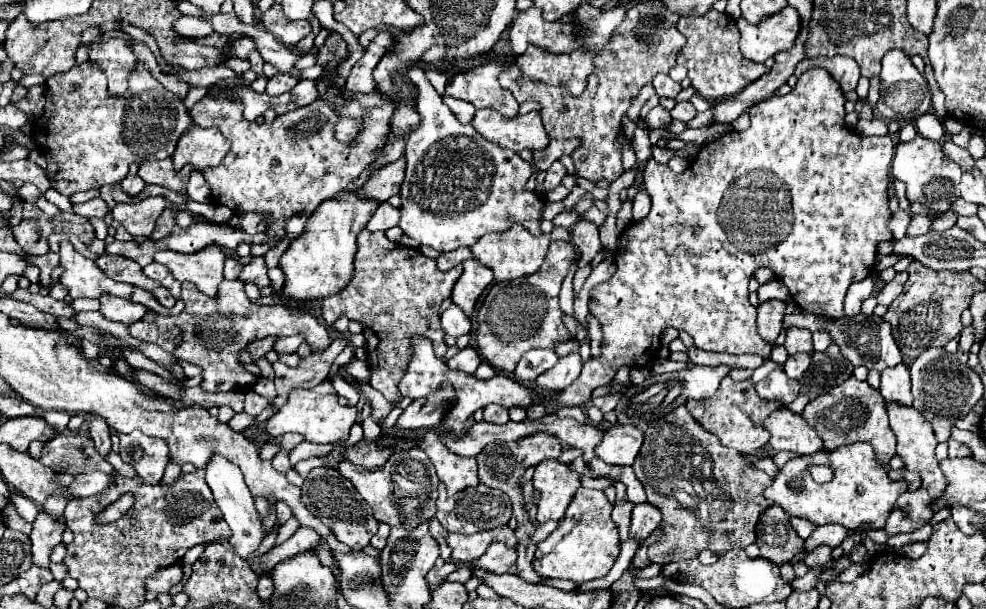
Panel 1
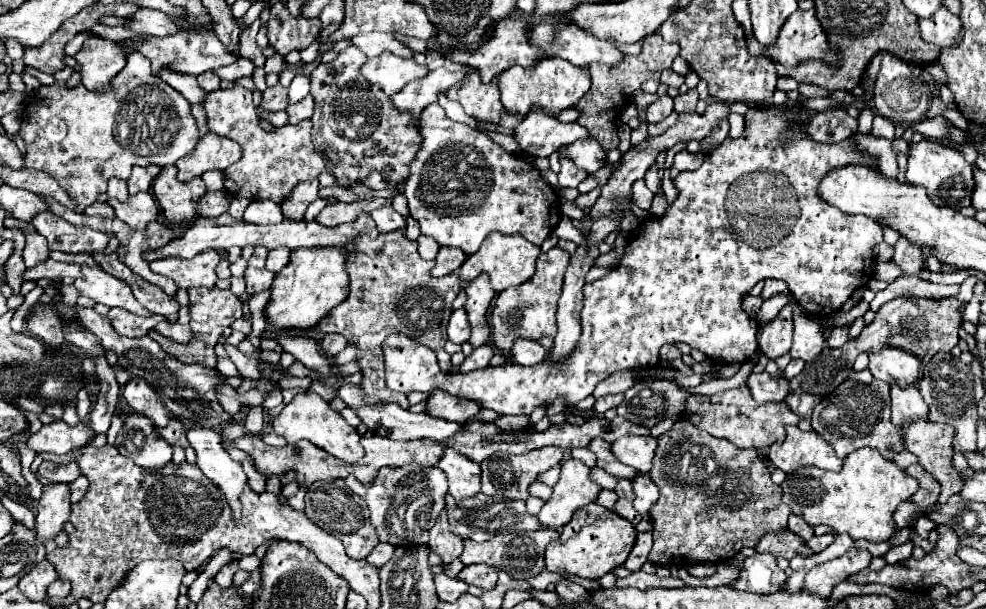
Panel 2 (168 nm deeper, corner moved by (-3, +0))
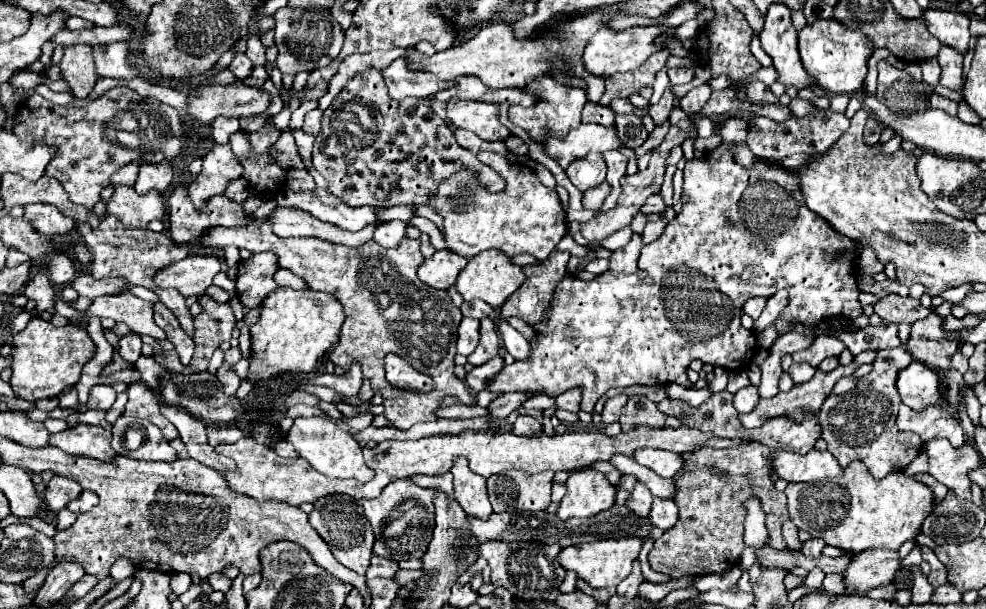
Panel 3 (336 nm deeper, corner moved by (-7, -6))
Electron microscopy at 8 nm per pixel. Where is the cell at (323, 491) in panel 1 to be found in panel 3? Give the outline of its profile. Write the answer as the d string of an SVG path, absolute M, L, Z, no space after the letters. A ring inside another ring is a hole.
M347 494L323 496L315 502L313 512L309 514L309 522L319 532L319 536L329 544L331 552L335 554L335 558L343 566L347 566L347 568L351 568L359 574L365 574L365 570L369 568L371 558L373 558L375 534L373 534L373 528L371 528L369 520L365 520L365 514L361 512L357 500L353 500Z

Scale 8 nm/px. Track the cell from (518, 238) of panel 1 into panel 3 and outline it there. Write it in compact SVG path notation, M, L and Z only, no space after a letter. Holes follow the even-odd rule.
M491 248L469 260L469 264L463 268L463 272L457 278L455 288L465 298L465 302L479 298L479 300L485 300L487 304L491 304L493 308L499 308L523 282L525 282L523 268L513 264L511 256L507 256L505 252Z

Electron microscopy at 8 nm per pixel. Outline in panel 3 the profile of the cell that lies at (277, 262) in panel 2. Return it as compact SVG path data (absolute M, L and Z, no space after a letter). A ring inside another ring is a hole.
M277 268L273 278L275 278L277 286L289 286L289 288L305 288L307 286L305 280L301 280L297 274L289 272L287 268Z

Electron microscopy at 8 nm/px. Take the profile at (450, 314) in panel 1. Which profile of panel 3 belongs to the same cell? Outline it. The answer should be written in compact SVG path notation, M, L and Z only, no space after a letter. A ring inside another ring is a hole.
M463 318L457 330L457 354L469 356L479 342L479 320Z

